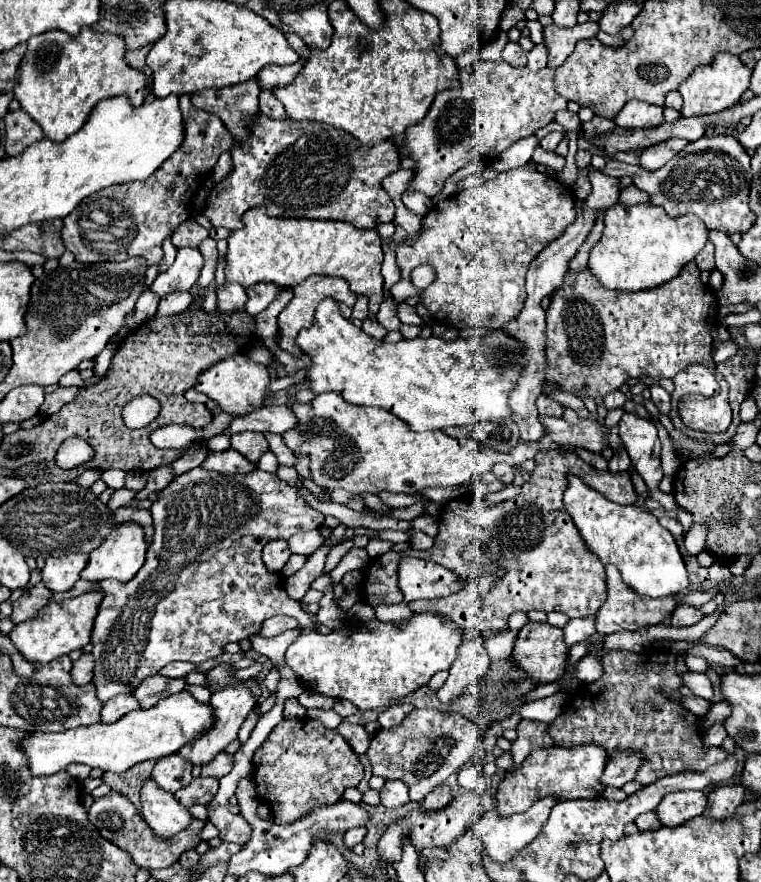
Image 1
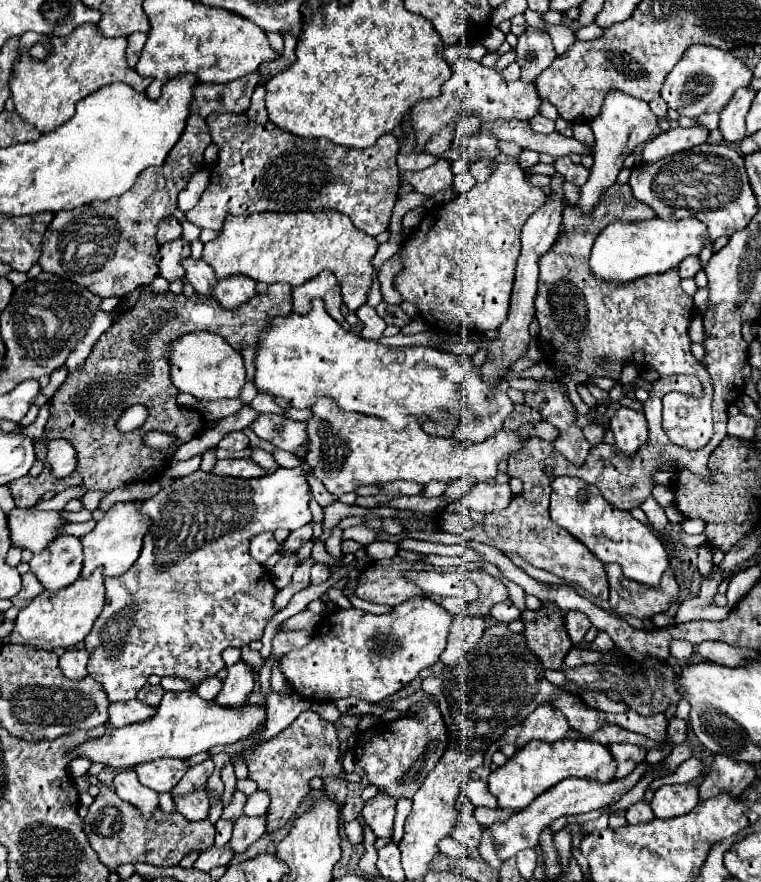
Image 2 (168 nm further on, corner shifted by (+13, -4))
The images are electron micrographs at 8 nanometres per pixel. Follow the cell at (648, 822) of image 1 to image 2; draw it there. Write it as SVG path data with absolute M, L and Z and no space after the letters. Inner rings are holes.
M639 801L639 803L635 803L635 805L631 805L631 807L627 809L625 819L627 819L629 825L637 825L637 823L649 823L649 821L653 821L655 817L653 817L651 807L649 807L645 801Z

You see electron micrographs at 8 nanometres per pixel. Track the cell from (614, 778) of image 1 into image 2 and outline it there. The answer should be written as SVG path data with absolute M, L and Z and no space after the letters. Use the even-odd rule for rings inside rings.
M629 743L609 745L609 751L611 751L611 755L613 755L615 763L617 763L613 781L625 779L645 759L645 749L643 747L637 747L637 745L629 745Z

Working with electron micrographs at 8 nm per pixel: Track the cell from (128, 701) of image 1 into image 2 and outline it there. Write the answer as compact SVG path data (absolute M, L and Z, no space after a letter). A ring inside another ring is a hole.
M129 699L129 701L115 701L109 703L109 725L111 727L125 727L129 723L137 723L141 719L147 719L149 715L153 715L153 707L147 707L145 703L137 701L137 699Z

